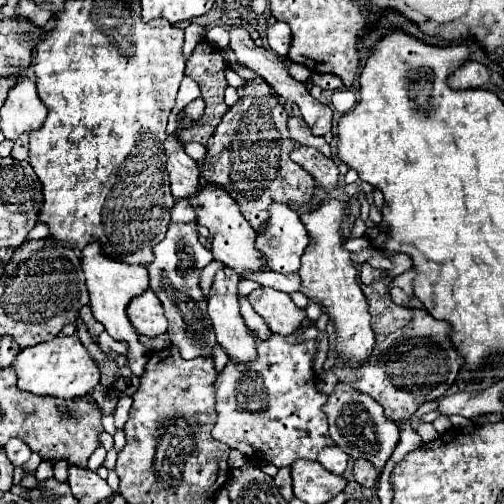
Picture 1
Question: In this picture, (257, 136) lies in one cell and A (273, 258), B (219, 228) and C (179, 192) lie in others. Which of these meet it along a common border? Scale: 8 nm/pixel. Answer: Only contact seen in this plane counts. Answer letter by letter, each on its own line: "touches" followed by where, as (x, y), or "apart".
A: touches (269, 213)
B: touches (235, 201)
C: touches (200, 172)

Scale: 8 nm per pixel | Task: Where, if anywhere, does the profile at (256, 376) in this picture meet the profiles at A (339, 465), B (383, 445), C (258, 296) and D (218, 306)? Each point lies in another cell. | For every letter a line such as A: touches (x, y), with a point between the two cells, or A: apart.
A: touches (321, 448)
B: touches (327, 421)
C: touches (285, 335)
D: touches (254, 359)

